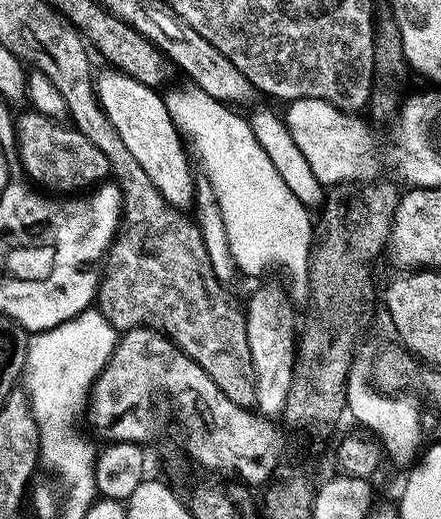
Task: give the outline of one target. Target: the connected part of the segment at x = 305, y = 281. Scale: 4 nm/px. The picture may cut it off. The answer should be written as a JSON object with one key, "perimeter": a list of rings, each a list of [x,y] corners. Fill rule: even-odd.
{"perimeter":[[[196,89],[188,90],[166,94],[164,101],[174,123],[191,144],[195,155],[197,150],[197,155],[205,166],[204,178],[215,189],[233,255],[245,255],[245,263],[253,263],[253,235],[257,235],[257,255],[261,255],[257,263],[265,263],[267,273],[293,261],[297,265],[291,271],[295,281],[293,289],[291,287],[292,296],[306,298],[310,294],[314,216],[291,193],[271,163],[271,158],[256,139],[250,120],[245,115],[236,115],[232,106],[207,97],[207,93]],[[265,243],[269,243],[269,247],[265,247]],[[265,251],[269,251],[269,255],[265,255]]]}

